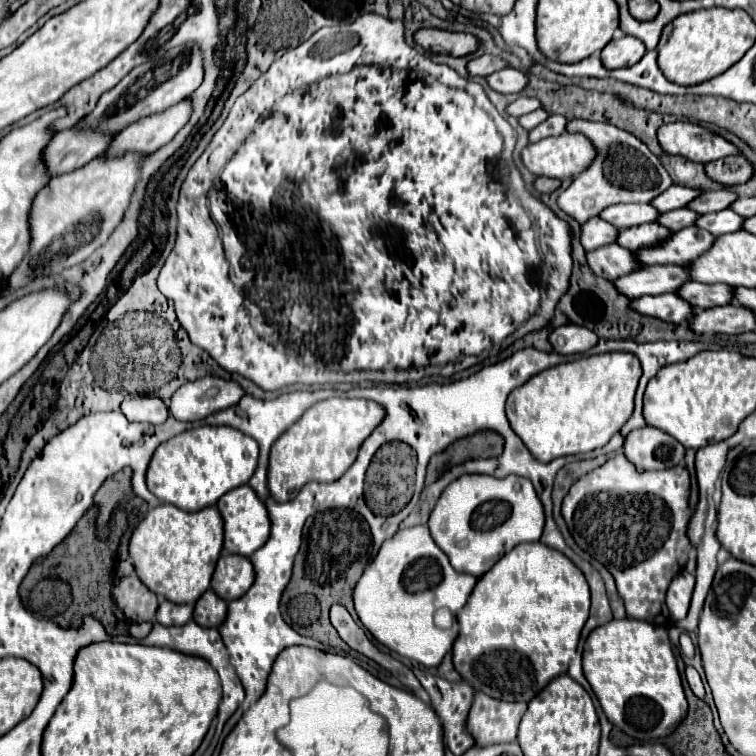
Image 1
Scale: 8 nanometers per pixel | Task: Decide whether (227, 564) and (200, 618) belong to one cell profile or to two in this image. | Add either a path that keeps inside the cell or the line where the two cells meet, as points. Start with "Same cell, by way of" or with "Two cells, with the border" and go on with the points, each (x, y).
Two cells, with the border (211, 588), (216, 592), (216, 595), (218, 595), (218, 597), (221, 597), (222, 599), (224, 599), (224, 601), (228, 602)

